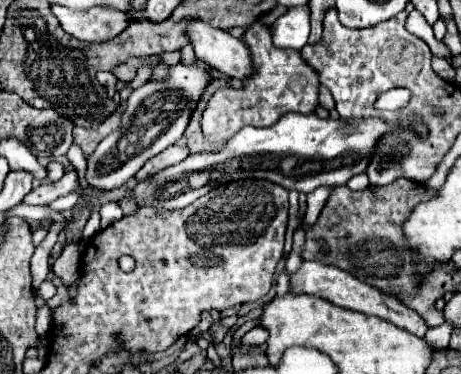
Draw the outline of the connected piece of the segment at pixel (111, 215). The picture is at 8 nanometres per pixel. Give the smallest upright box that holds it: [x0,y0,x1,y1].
[100,201,124,227]

